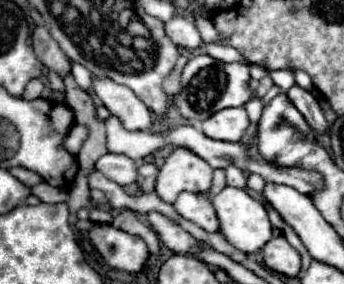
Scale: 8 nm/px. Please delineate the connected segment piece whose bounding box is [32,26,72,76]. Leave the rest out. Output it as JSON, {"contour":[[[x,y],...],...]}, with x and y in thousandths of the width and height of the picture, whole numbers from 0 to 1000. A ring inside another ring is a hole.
{"contour":[[[99,92],[99,106],[93,106],[93,169],[105,183],[105,204],[122,225],[134,225],[145,246],[169,254],[174,268],[192,261],[192,254],[203,254],[209,225],[192,204],[192,190],[174,176],[169,148],[145,127],[140,99]]]}

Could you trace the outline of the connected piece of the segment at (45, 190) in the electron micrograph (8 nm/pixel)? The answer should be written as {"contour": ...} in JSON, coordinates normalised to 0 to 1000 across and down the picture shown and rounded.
{"contour":[[[116,641],[105,655],[87,655],[87,676],[99,690],[110,690],[122,711],[140,711],[140,718],[163,718],[163,711],[192,711],[198,704],[198,676],[192,669],[174,669],[174,662],[157,662],[134,641]]]}

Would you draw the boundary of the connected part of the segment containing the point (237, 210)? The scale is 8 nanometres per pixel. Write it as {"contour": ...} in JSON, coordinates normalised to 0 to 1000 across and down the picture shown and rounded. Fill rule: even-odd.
{"contour":[[[657,655],[634,690],[616,697],[616,718],[622,718],[634,775],[640,775],[640,817],[698,887],[709,887],[709,894],[750,887],[791,838],[791,796],[785,796],[773,732],[750,704],[738,704],[715,669]]]}

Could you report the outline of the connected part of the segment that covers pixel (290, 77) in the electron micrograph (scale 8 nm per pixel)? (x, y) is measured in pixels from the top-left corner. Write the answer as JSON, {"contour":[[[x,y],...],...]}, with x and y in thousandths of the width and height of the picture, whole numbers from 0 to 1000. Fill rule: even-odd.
{"contour":[[[797,246],[797,254],[779,254],[779,268],[797,282],[802,303],[814,303],[820,317],[837,317],[849,296],[855,296],[855,254],[849,246]]]}

